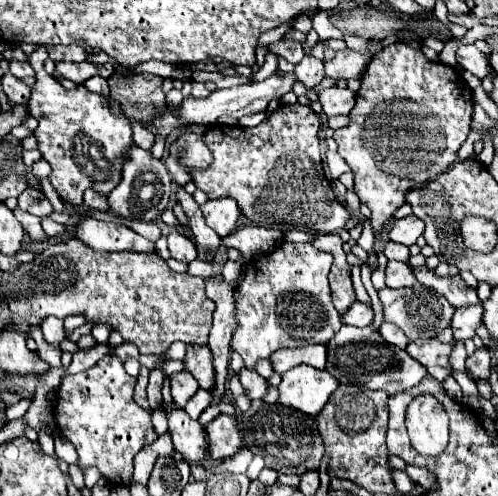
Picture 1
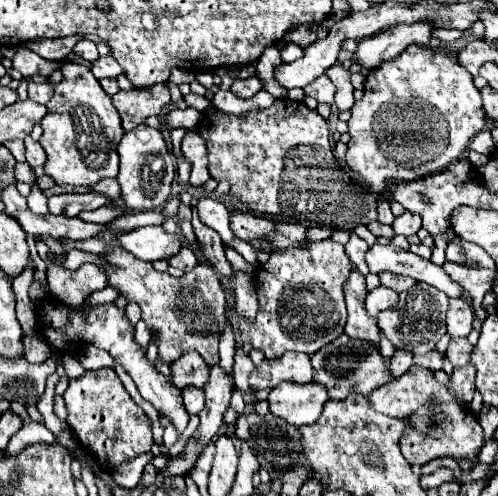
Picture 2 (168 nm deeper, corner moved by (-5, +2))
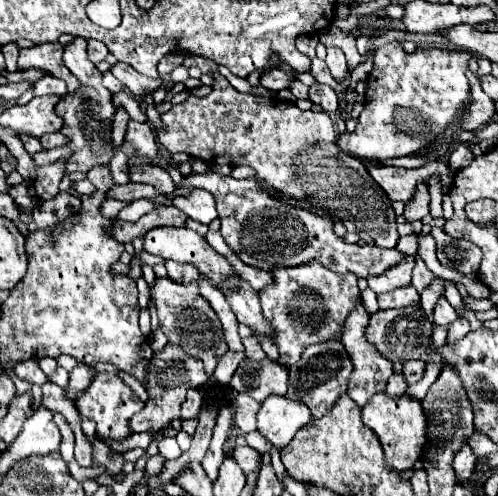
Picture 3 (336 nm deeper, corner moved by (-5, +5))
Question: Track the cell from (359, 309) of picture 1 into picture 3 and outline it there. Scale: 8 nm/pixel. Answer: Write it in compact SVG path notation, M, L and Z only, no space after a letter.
M408 285L408 287L400 287L396 291L390 291L390 293L380 293L378 295L378 305L380 309L396 309L396 307L406 307L406 305L412 305L412 303L418 303L420 301L420 293Z

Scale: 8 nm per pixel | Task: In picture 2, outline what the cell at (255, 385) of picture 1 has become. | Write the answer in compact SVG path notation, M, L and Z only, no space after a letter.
M236 352L234 354L234 384L236 384L236 388L240 390L240 392L244 392L244 394L254 394L252 392L252 388L248 388L248 376L250 376L250 372L252 372L252 368L254 368L254 364L252 364L252 360L250 360L250 356L246 354L246 352Z

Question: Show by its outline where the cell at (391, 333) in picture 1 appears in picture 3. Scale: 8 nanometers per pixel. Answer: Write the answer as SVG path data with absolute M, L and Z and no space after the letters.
M394 371L392 377L388 379L386 393L392 395L392 397L396 397L396 395L402 395L406 389L408 389L408 383L404 381L404 373L402 371Z

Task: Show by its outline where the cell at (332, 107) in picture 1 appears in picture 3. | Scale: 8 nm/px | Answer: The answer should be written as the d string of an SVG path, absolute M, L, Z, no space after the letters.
M330 47L328 49L328 57L326 57L326 65L332 73L332 77L336 79L336 83L344 83L350 73L348 73L348 63L346 63L346 57L342 53L342 49L336 49L336 47Z

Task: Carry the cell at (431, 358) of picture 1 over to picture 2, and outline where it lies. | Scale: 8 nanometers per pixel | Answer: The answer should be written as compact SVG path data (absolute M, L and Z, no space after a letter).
M428 352L428 354L424 354L424 356L416 356L416 358L414 358L414 364L420 366L420 368L424 368L424 370L436 372L436 370L442 368L442 360L444 360L442 354L438 354L438 352Z

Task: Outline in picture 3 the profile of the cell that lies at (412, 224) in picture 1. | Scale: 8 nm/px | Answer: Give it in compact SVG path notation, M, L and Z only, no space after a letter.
M418 191L416 197L406 205L404 209L404 217L406 217L406 223L412 223L412 221L420 221L422 217L428 215L428 205L430 205L430 195L426 191Z

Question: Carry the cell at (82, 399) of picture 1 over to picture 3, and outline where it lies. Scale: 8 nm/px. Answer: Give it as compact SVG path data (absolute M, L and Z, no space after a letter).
M96 373L96 377L92 379L92 385L88 385L88 389L84 389L86 393L82 397L76 397L74 405L80 411L80 415L92 419L96 423L98 435L106 441L124 441L126 437L130 437L132 433L128 433L128 421L132 415L136 415L144 403L132 393L132 389L128 385L124 385L120 381L120 377L116 373Z

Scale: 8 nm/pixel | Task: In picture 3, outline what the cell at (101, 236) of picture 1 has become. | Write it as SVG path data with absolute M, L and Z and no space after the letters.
M154 227L150 229L144 237L144 251L152 253L152 255L158 255L162 259L172 259L172 261L188 261L188 263L194 263L198 267L198 271L202 275L206 275L208 279L212 279L212 283L216 283L216 287L220 287L220 283L224 279L232 279L236 275L236 271L232 269L232 265L222 257L218 255L208 243L204 237L200 237L198 233L194 233L192 229L186 229L186 227Z

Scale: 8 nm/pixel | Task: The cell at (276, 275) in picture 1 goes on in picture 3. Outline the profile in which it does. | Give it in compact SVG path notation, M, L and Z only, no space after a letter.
M316 261L288 269L272 269L272 275L272 285L260 291L260 303L274 331L274 343L280 351L278 361L290 367L308 345L342 337L344 321L360 297L358 277L354 273L332 273L324 265L316 265Z

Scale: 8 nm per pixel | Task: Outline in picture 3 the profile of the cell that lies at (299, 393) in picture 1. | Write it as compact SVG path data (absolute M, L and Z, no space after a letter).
M284 395L268 397L258 411L258 429L276 449L288 445L296 431L308 423L310 409L302 401L292 401Z

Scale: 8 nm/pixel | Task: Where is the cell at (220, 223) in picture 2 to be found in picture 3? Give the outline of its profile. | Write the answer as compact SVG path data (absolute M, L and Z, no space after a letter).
M194 189L192 195L176 197L172 203L180 211L184 211L190 219L194 219L198 223L204 223L204 225L210 225L218 217L214 197L212 197L212 193L208 193L204 189Z

